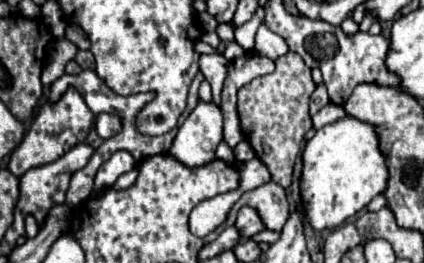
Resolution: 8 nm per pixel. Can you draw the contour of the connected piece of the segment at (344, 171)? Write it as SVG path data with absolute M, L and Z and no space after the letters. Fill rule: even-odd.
M344 116L342 120L316 130L306 142L302 162L298 210L316 232L340 226L366 208L376 194L386 190L388 168L384 154L378 150L378 136L370 124L356 118Z

